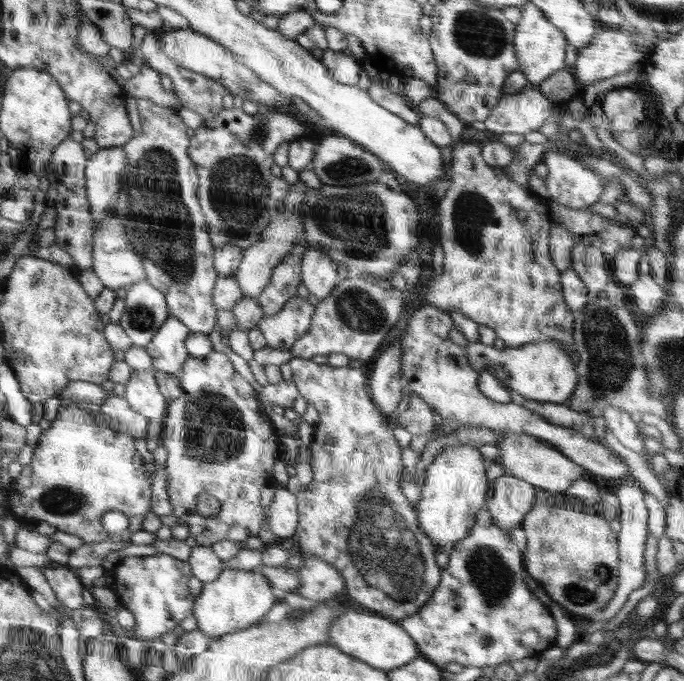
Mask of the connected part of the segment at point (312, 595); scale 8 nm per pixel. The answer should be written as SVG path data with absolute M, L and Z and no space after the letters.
M302 555L302 559L304 566L298 571L301 587L292 592L291 596L278 599L278 602L290 606L287 614L291 619L301 617L314 605L335 601L345 590L345 580L330 563L318 557Z

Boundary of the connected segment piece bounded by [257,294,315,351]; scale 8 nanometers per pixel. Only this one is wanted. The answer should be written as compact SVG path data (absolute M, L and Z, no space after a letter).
M294 295L272 316L263 315L258 322L266 346L290 351L292 345L310 328L315 303L306 297Z

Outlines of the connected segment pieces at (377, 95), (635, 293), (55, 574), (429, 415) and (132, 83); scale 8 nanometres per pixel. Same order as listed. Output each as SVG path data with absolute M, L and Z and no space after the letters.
M378 75L373 79L373 83L370 84L370 88L366 92L370 99L406 122L416 125L421 119L421 113L412 107L404 96L394 94L389 89L382 87L382 78Z
M646 253L640 259L638 272L638 278L626 287L627 293L633 297L634 304L640 313L656 315L664 307L668 289L656 284Z
M51 565L40 568L43 576L49 582L51 589L57 596L57 600L70 610L85 607L86 604L82 598L84 588L81 580L77 577L76 571L67 566Z
M414 393L410 394L408 408L396 415L399 426L413 436L432 436L436 428L433 416L432 409Z
M146 64L141 67L138 75L132 76L123 86L128 96L136 99L153 100L156 104L171 107L174 104L181 106L174 90L165 90L161 84L162 73L156 72Z

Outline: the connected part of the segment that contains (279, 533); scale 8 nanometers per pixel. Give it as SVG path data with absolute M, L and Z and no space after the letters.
M278 489L269 508L269 527L276 537L285 539L295 534L299 523L297 498L292 492Z

